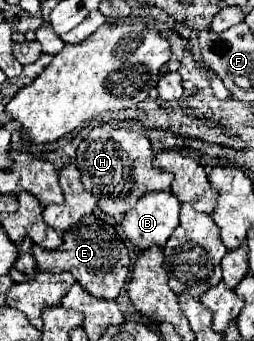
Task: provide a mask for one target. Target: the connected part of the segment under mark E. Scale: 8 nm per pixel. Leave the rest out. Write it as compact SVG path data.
M93 214L83 218L75 228L71 228L67 234L63 234L63 246L59 250L43 250L39 246L33 246L33 256L37 260L37 266L51 274L71 272L75 280L93 296L103 300L115 300L121 292L121 288L127 282L129 276L129 250L125 242L115 238L115 230L109 224L101 224Z

